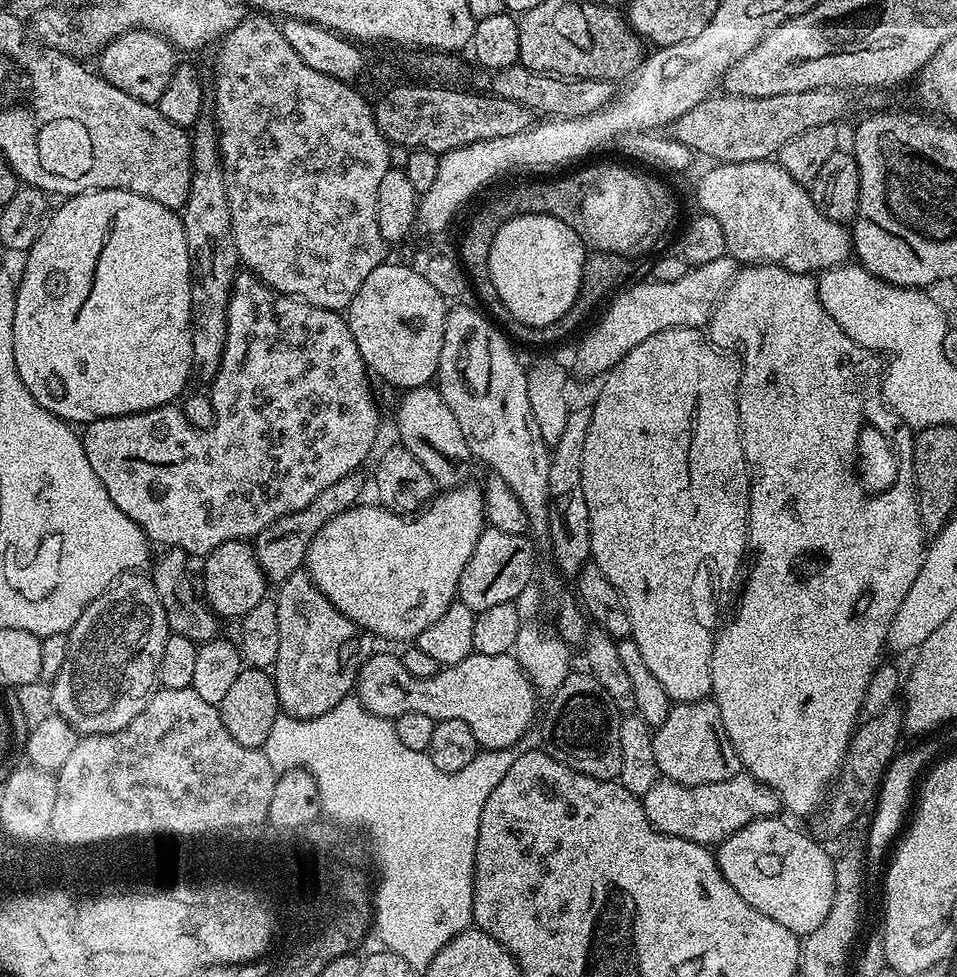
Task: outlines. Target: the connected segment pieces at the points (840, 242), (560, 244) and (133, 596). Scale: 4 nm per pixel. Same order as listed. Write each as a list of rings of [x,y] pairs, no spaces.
[[[766,159],[762,161],[738,162],[737,164],[713,163],[713,167],[701,178],[696,184],[696,200],[700,203],[698,206],[700,212],[709,212],[714,218],[718,218],[718,222],[722,226],[722,231],[726,233],[726,246],[728,247],[728,255],[734,257],[737,262],[749,264],[781,264],[786,270],[791,272],[806,272],[819,274],[825,268],[836,268],[838,265],[845,263],[853,255],[852,237],[849,229],[845,227],[839,220],[831,220],[826,218],[818,206],[814,206],[811,191],[801,181],[796,180],[789,174],[783,166],[775,159]]]
[[[522,213],[497,230],[489,248],[489,278],[513,320],[527,327],[549,328],[579,300],[585,259],[585,245],[566,222],[547,214]]]
[[[139,571],[125,572],[116,579],[86,610],[82,618],[74,622],[68,631],[68,657],[58,670],[58,678],[50,682],[52,704],[55,715],[61,716],[77,733],[86,736],[101,736],[107,732],[122,730],[142,714],[146,702],[158,687],[156,667],[162,662],[162,646],[170,635],[166,622],[166,610],[158,599],[158,590],[154,590],[151,579]]]

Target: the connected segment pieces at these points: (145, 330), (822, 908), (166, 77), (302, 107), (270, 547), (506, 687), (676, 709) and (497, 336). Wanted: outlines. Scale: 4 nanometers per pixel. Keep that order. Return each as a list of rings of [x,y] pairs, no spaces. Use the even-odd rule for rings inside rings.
[[[93,188],[91,192],[69,196],[61,204],[64,205],[57,212],[55,209],[49,215],[48,222],[38,234],[34,246],[29,248],[23,257],[23,260],[25,259],[24,273],[19,273],[18,276],[16,305],[14,306],[14,362],[18,362],[18,374],[22,378],[26,390],[30,390],[30,394],[36,399],[36,402],[41,404],[46,410],[54,413],[59,420],[67,420],[76,426],[87,426],[94,420],[125,416],[126,414],[134,414],[135,412],[145,412],[151,408],[160,408],[163,404],[172,404],[175,401],[175,396],[180,398],[185,395],[186,389],[184,387],[188,384],[188,375],[191,377],[194,372],[192,366],[192,259],[188,253],[188,243],[186,242],[186,234],[184,233],[183,219],[173,209],[154,202],[148,196],[134,194],[130,190],[118,190],[117,188]]]
[[[780,819],[755,820],[750,826],[742,826],[742,830],[720,843],[714,855],[726,882],[742,894],[745,902],[803,938],[818,930],[826,914],[830,914],[834,902],[834,866],[829,849],[827,852],[806,833]]]
[[[132,28],[99,49],[98,71],[106,82],[118,86],[118,90],[130,94],[130,98],[138,98],[156,106],[159,105],[166,86],[170,86],[170,78],[178,63],[176,55],[178,49],[167,36],[150,32],[146,28]]]
[[[267,14],[245,15],[242,23],[234,26],[234,30],[230,30],[227,36],[223,37],[220,46],[220,53],[216,56],[216,121],[214,121],[214,127],[220,141],[220,160],[224,163],[224,178],[228,185],[228,205],[230,206],[230,218],[232,219],[232,229],[234,230],[234,246],[240,255],[240,263],[247,271],[254,273],[263,284],[269,284],[274,290],[278,290],[282,294],[294,296],[297,300],[305,300],[308,304],[313,304],[319,308],[330,308],[333,310],[347,309],[354,298],[354,294],[358,294],[362,282],[366,282],[366,278],[370,278],[373,270],[378,265],[385,263],[386,260],[386,256],[384,256],[386,242],[382,238],[382,230],[378,230],[378,185],[382,183],[382,177],[388,173],[393,160],[391,154],[388,153],[390,144],[385,139],[383,133],[380,132],[378,122],[375,120],[373,105],[370,103],[370,100],[368,104],[367,98],[351,83],[339,80],[338,78],[330,78],[326,74],[322,74],[322,70],[314,70],[312,67],[306,66],[306,62],[302,62],[302,58],[298,58],[298,54],[294,54],[294,46],[290,46],[290,42],[286,42],[281,25]]]
[[[355,471],[346,478],[338,478],[338,482],[334,482],[334,486],[326,486],[326,490],[322,490],[318,494],[318,498],[314,498],[314,502],[310,502],[310,506],[302,506],[302,510],[297,512],[288,512],[254,537],[258,566],[264,571],[265,581],[285,580],[290,578],[290,574],[301,571],[305,567],[308,559],[308,547],[314,534],[318,534],[318,530],[322,530],[322,526],[326,526],[326,522],[330,522],[330,518],[361,503],[363,496],[360,495],[364,492],[364,480],[360,475],[359,471]]]
[[[376,652],[365,659],[356,675],[355,695],[361,706],[368,709],[375,716],[383,720],[395,721],[402,714],[427,714],[436,721],[457,719],[466,722],[473,731],[477,745],[484,750],[499,750],[512,748],[515,740],[532,724],[532,719],[537,719],[536,700],[538,693],[532,686],[527,672],[516,661],[515,656],[509,654],[478,654],[473,652],[471,656],[462,658],[462,662],[441,667],[438,674],[430,678],[414,678],[410,670],[406,670],[403,659],[399,655],[391,656],[388,652]]]
[[[715,699],[673,703],[670,714],[666,714],[666,722],[652,732],[652,742],[654,762],[663,779],[698,786],[741,775],[740,759],[726,734],[726,726],[722,726],[722,714]]]
[[[453,307],[444,327],[438,387],[442,398],[446,398],[446,406],[450,406],[450,410],[454,410],[454,418],[458,418],[458,426],[462,426],[462,434],[473,457],[489,464],[491,471],[500,476],[502,482],[510,486],[510,490],[514,490],[518,502],[522,502],[522,508],[526,510],[528,532],[533,537],[544,538],[548,536],[550,522],[548,501],[552,454],[550,445],[542,438],[542,430],[538,430],[538,422],[534,422],[534,413],[530,410],[530,394],[526,394],[528,373],[525,365],[520,365],[512,345],[513,341],[483,311]]]

